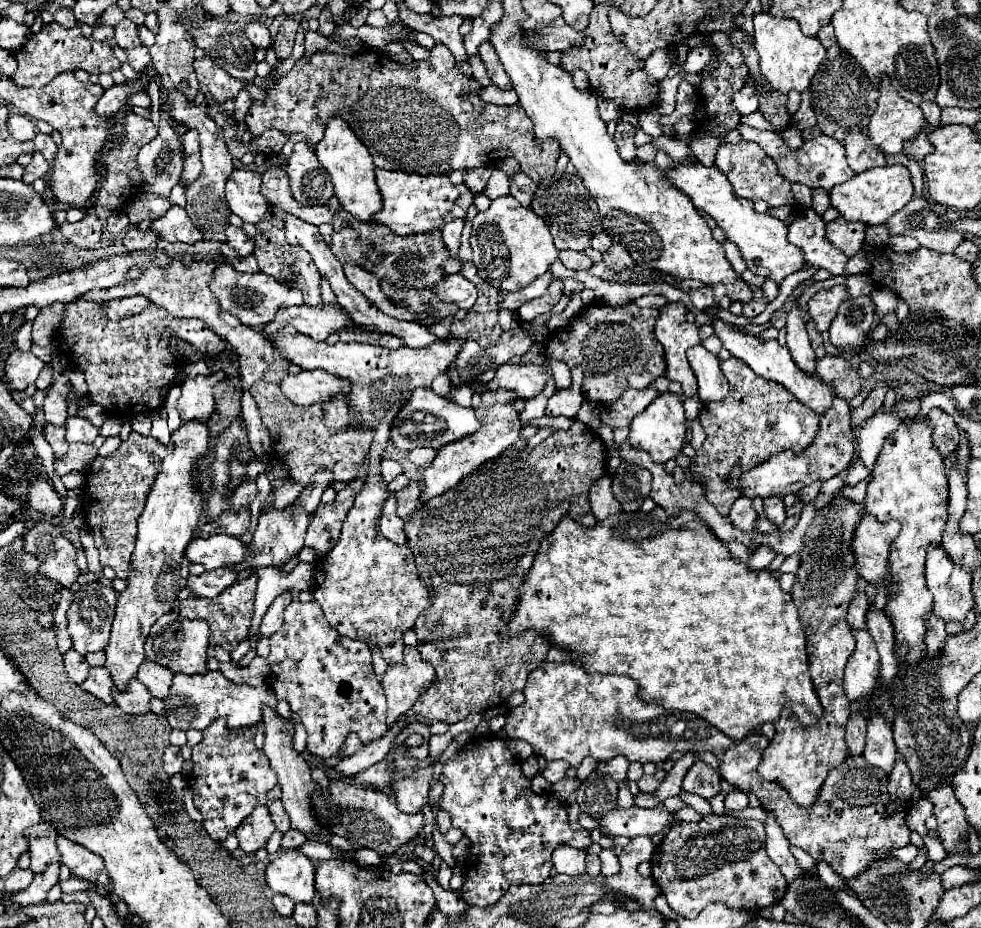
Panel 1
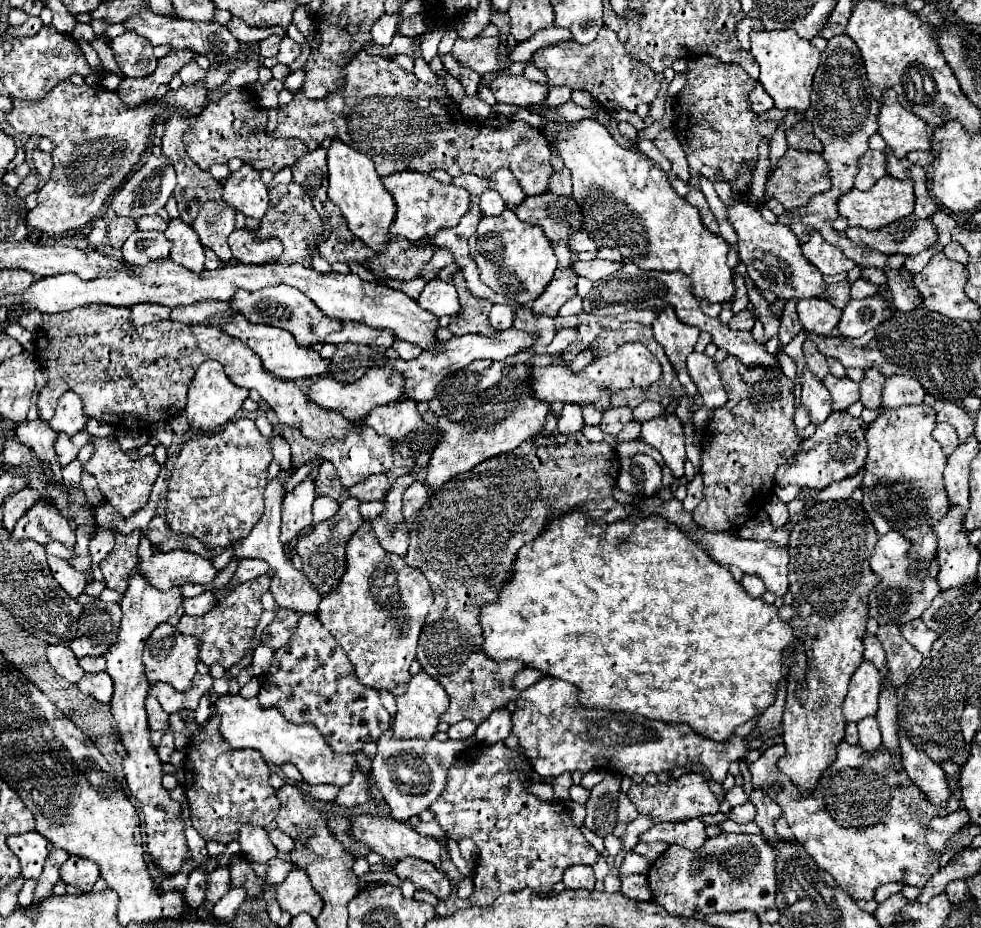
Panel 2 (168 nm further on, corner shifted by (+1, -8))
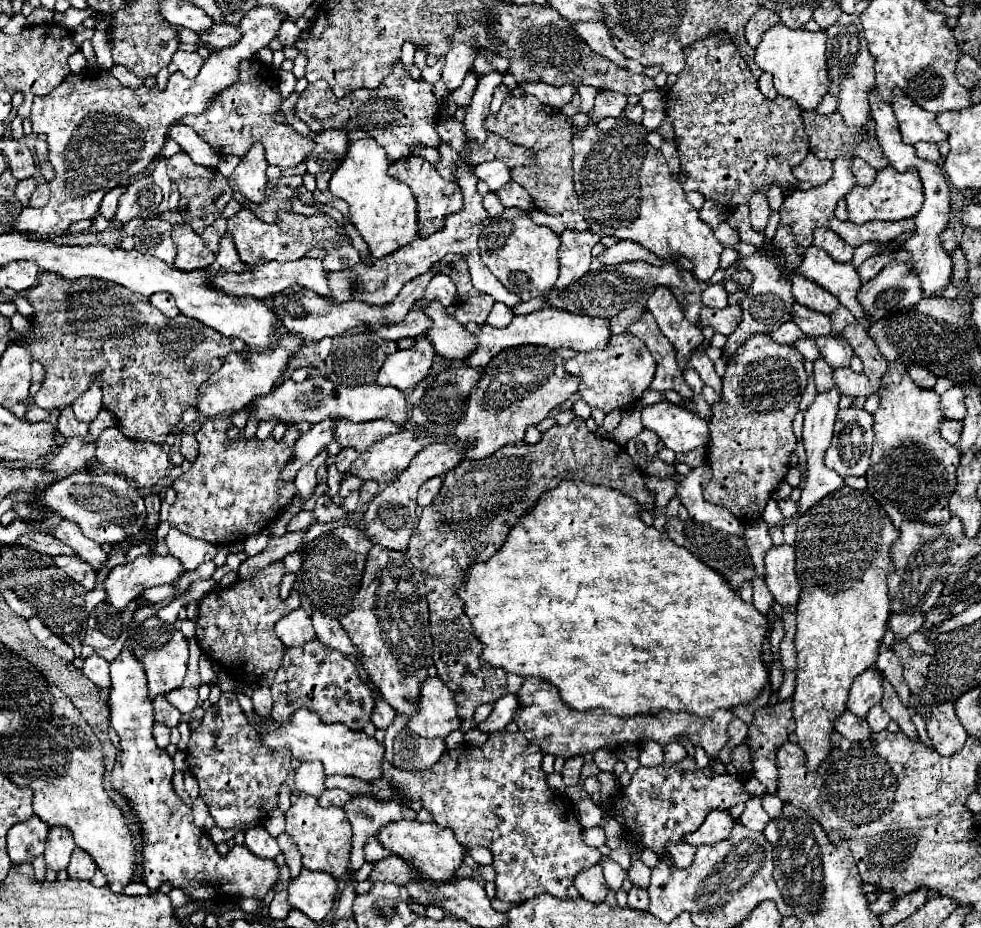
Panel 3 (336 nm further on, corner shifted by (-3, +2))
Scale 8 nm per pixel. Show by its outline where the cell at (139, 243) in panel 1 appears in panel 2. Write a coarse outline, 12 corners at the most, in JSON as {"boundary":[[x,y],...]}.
{"boundary":[[134,231],[124,261],[148,265],[170,257],[170,241],[160,231]]}

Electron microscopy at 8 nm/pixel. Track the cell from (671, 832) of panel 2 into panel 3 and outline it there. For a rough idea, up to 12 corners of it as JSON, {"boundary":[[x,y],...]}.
{"boundary":[[710,811],[704,823],[684,835],[690,845],[728,837],[734,819],[728,811]]}

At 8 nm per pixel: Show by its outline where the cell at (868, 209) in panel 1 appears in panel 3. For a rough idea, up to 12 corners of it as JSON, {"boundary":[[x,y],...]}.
{"boundary":[[880,169],[846,195],[850,221],[898,221],[922,207],[916,169]]}

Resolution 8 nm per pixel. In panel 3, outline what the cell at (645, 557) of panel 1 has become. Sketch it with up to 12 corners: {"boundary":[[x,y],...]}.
{"boundary":[[562,481],[458,589],[578,711],[712,719],[768,615]]}

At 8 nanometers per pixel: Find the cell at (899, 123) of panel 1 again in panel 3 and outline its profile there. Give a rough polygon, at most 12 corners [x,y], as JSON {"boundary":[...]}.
{"boundary":[[906,95],[892,109],[904,143],[946,139],[936,115]]}

